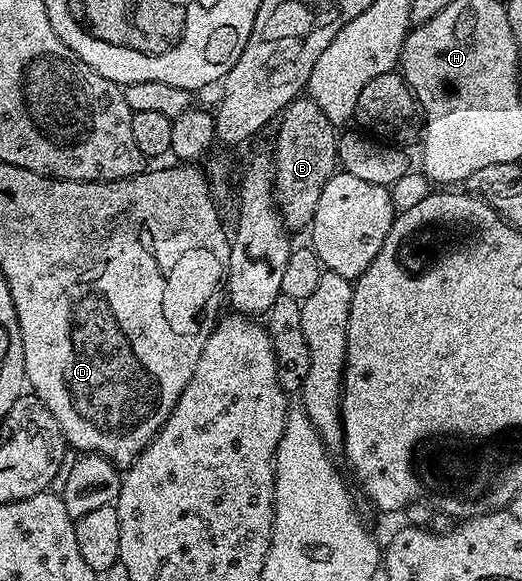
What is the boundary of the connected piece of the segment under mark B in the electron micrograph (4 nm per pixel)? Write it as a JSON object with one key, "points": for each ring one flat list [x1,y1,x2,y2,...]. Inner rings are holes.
{"points":[[310,97,294,99,283,112,277,126,279,126,279,132,275,135,275,151,273,150,275,202,283,217,283,222,287,224,288,228,306,228,317,209,317,201,321,198,321,189,325,189,325,185,337,170,339,162,337,127,336,124,329,121,329,117,325,117,325,113,321,113,321,105,317,105,317,101,313,101]]}

